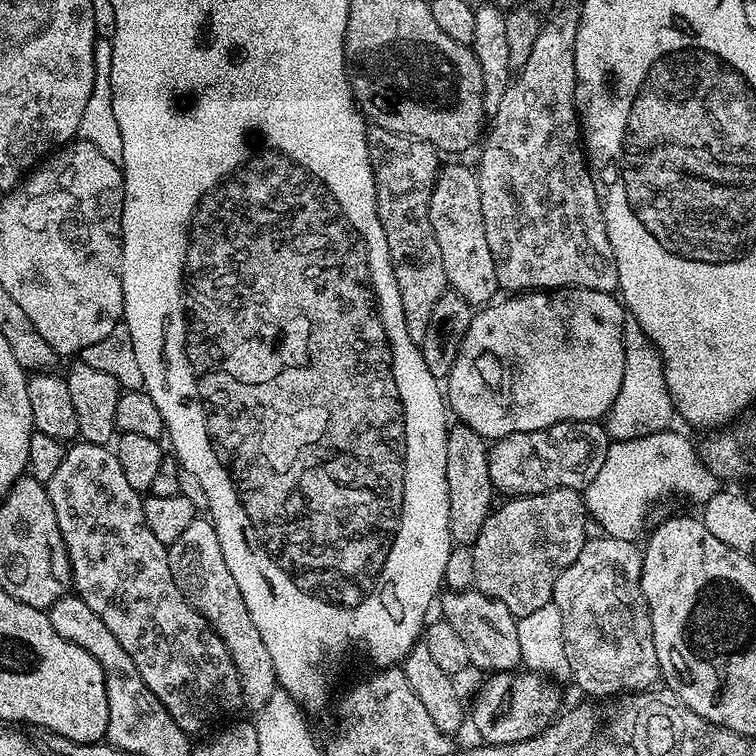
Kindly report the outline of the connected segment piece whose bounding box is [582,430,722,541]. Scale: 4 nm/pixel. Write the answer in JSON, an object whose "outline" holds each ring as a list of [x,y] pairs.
{"outline":[[[665,430],[655,432],[646,438],[633,440],[617,440],[609,443],[606,462],[602,462],[602,470],[598,470],[598,478],[590,482],[583,489],[585,509],[596,524],[601,528],[605,537],[613,540],[637,539],[636,535],[644,528],[644,515],[651,510],[652,504],[659,502],[663,496],[685,496],[688,500],[697,500],[697,505],[703,506],[714,493],[721,491],[721,481],[716,479],[716,474],[704,467],[704,461],[698,455],[696,448],[680,432]]]}

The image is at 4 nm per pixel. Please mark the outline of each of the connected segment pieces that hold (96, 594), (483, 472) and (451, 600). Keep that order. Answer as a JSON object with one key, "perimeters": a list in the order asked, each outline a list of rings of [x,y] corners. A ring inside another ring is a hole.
{"perimeters":[[[[73,443],[64,453],[62,466],[58,466],[46,487],[50,502],[54,502],[58,530],[62,530],[70,558],[71,587],[75,595],[80,596],[82,602],[102,618],[102,622],[106,622],[106,630],[110,630],[110,634],[118,638],[122,650],[130,654],[134,666],[138,666],[138,674],[142,674],[142,682],[146,682],[154,698],[166,706],[170,718],[178,722],[183,732],[195,734],[211,724],[220,726],[235,717],[235,712],[242,708],[238,670],[222,638],[218,638],[206,618],[202,618],[195,608],[188,607],[188,599],[178,590],[170,574],[168,549],[154,538],[150,526],[146,526],[141,493],[126,482],[115,451],[102,444]]],[[[456,422],[446,438],[446,486],[450,498],[450,534],[460,546],[471,546],[478,538],[489,512],[493,511],[494,489],[488,469],[489,441],[470,426]]],[[[451,590],[443,593],[439,601],[443,619],[454,626],[455,632],[466,642],[466,654],[468,663],[474,669],[481,668],[484,674],[495,674],[497,672],[510,672],[521,667],[520,651],[518,650],[518,617],[502,602],[490,598],[485,592],[469,590],[467,592],[453,592]]]]}

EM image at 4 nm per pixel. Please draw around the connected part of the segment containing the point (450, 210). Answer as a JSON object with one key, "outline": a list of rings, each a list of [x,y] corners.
{"outline":[[[445,163],[441,167],[434,181],[434,190],[430,194],[430,226],[434,226],[434,238],[438,238],[438,250],[442,250],[442,266],[446,270],[449,289],[473,306],[487,306],[493,303],[497,299],[500,283],[496,277],[494,254],[490,254],[490,242],[486,242],[480,181],[473,169],[471,172],[464,164]]]}

